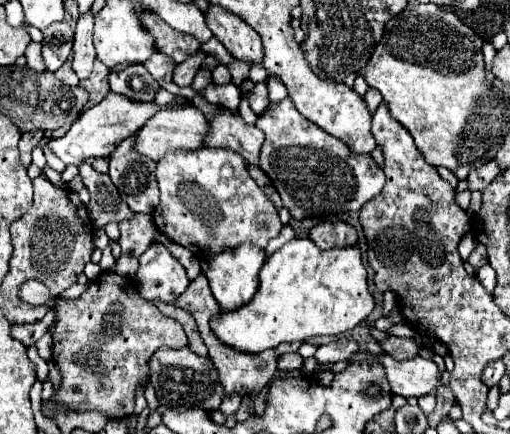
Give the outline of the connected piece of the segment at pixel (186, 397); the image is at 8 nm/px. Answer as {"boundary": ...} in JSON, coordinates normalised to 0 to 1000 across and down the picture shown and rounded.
{"boundary":[[[318,800],[294,823],[290,846],[294,846],[294,882],[302,887],[310,929],[318,938],[337,938],[345,947],[365,947],[376,938],[424,947],[431,938],[439,896],[427,873],[427,855],[420,850],[420,836],[412,827],[388,823],[369,800],[353,800],[353,804]]]}

